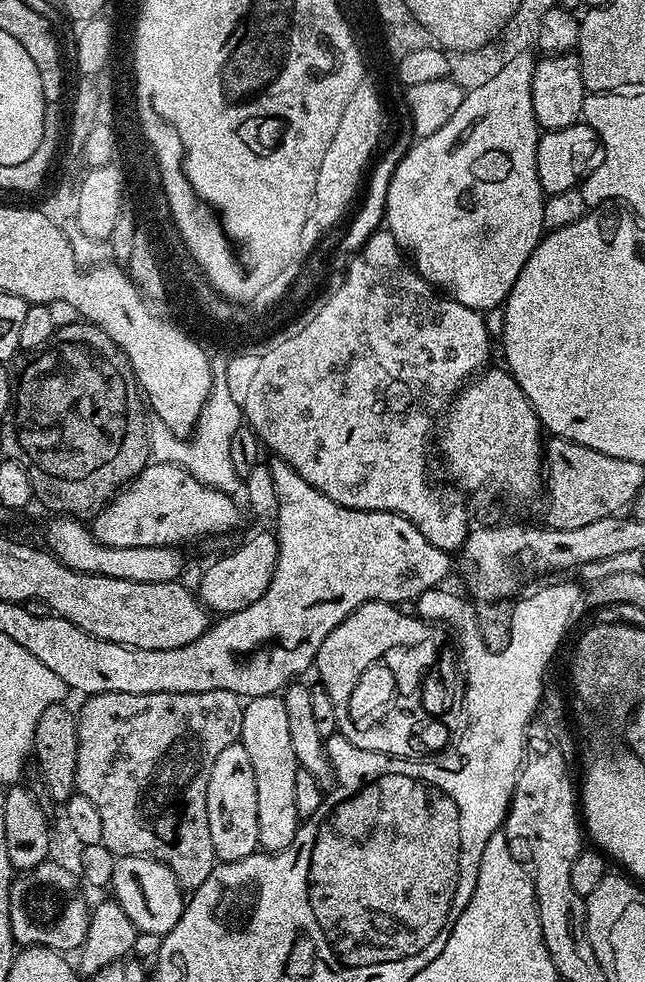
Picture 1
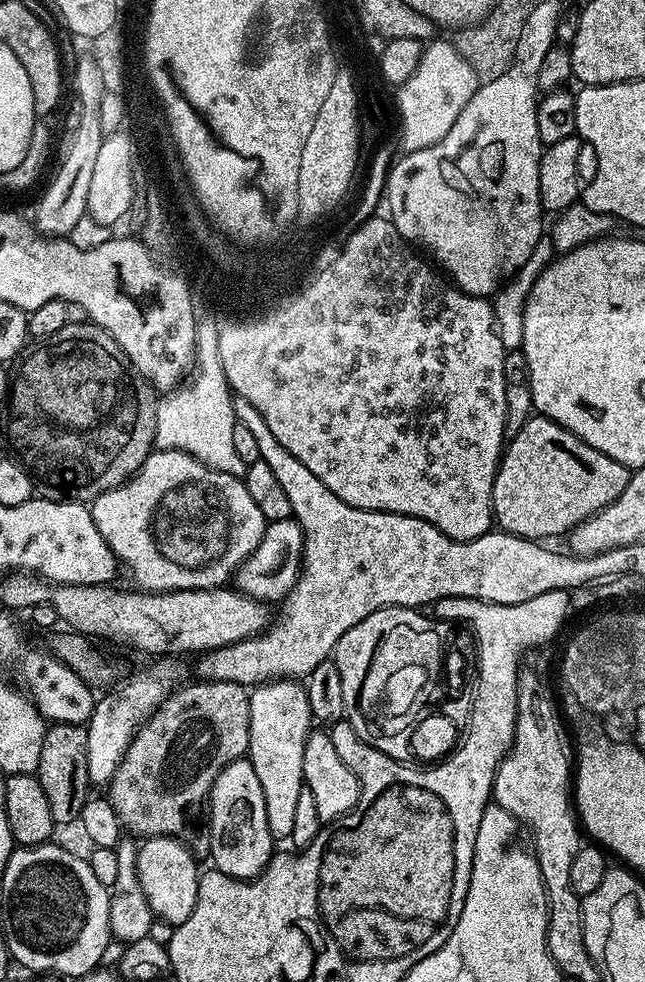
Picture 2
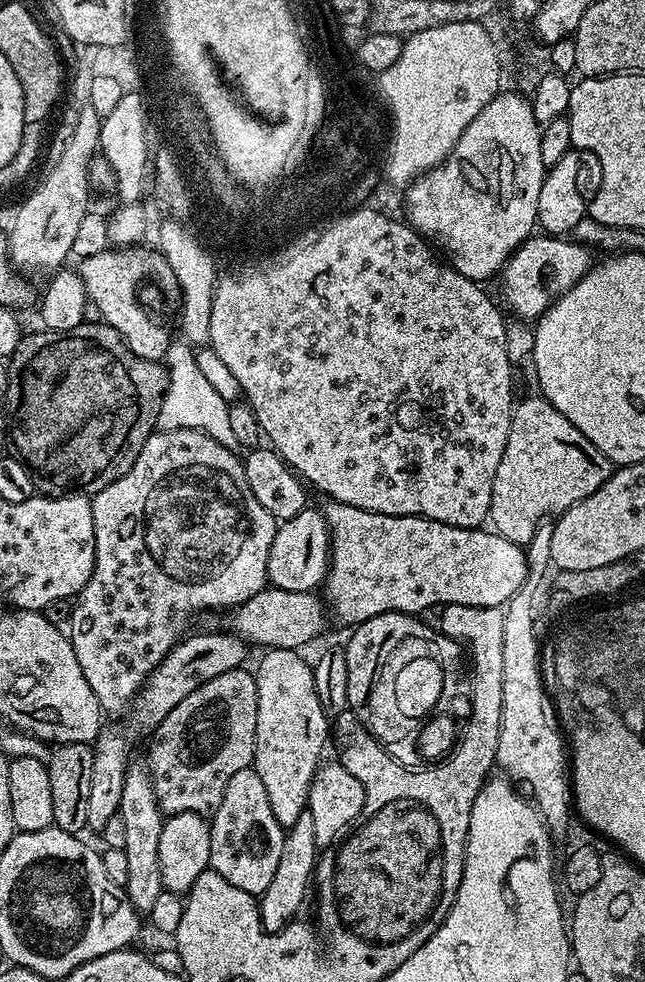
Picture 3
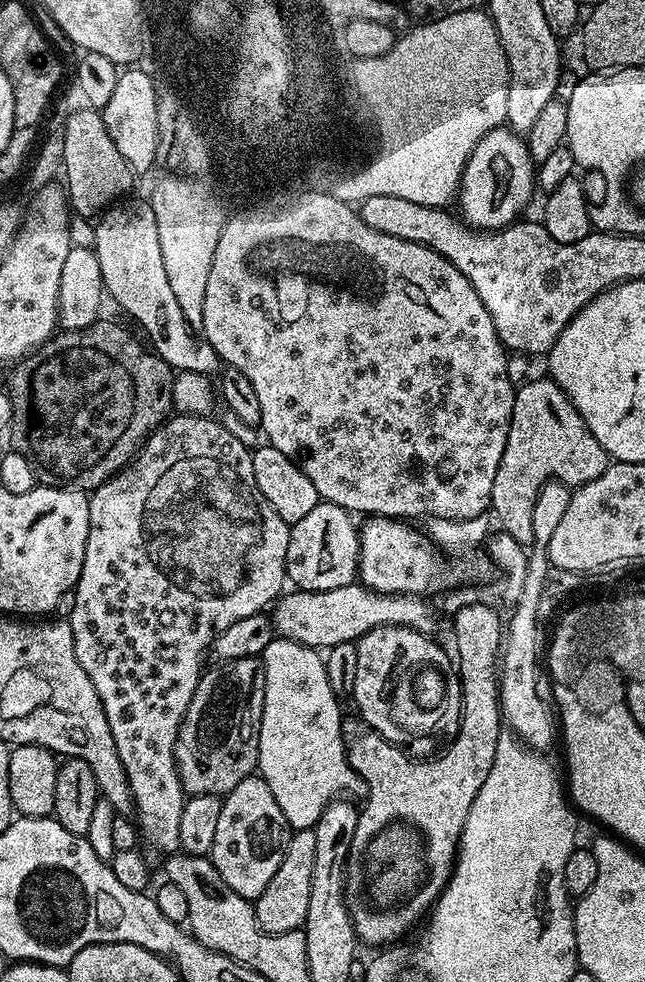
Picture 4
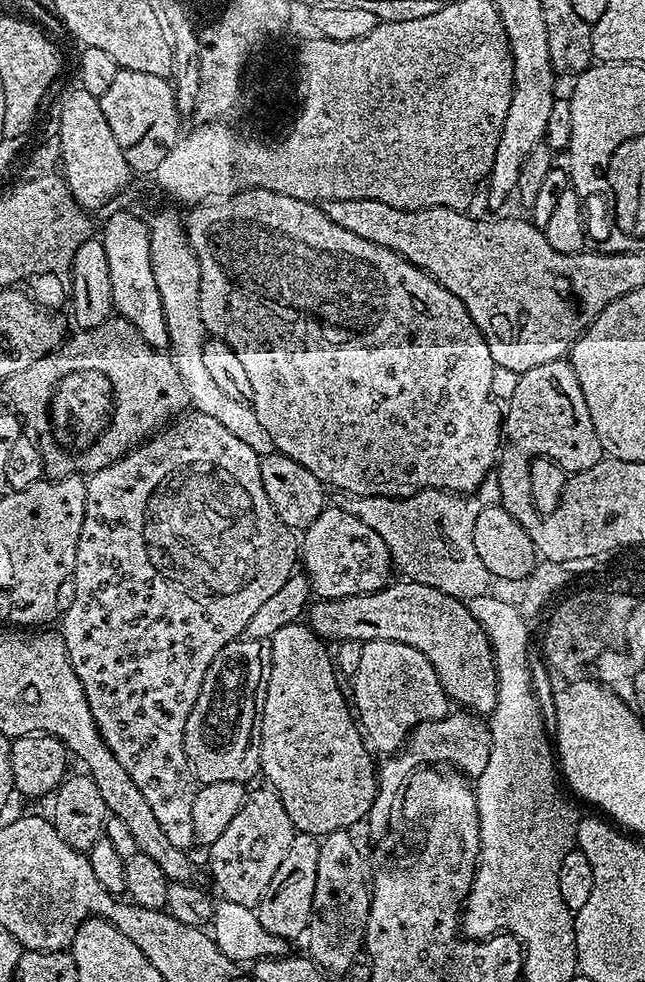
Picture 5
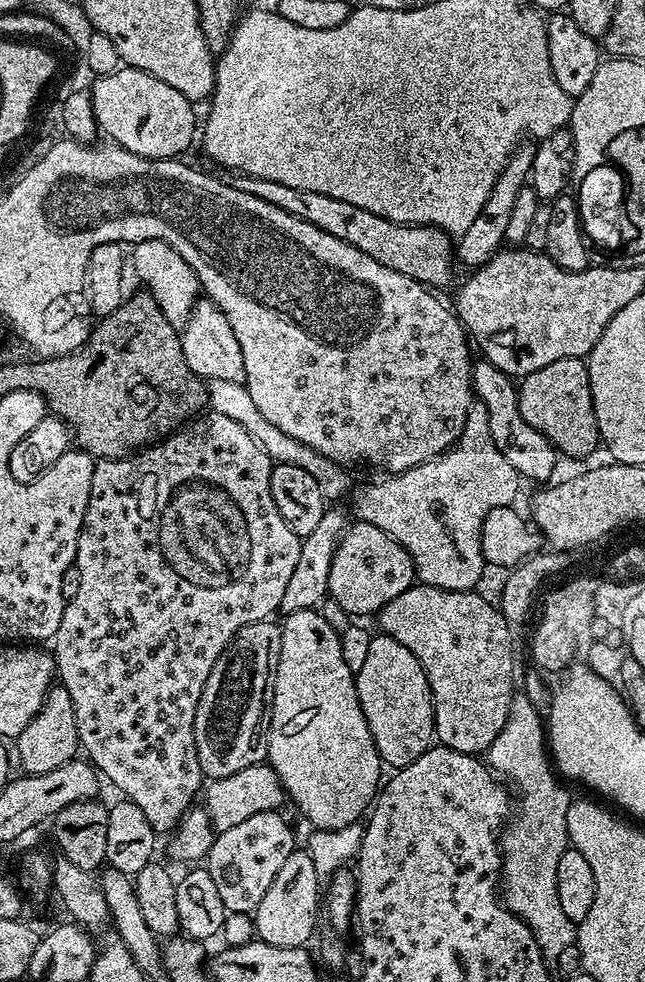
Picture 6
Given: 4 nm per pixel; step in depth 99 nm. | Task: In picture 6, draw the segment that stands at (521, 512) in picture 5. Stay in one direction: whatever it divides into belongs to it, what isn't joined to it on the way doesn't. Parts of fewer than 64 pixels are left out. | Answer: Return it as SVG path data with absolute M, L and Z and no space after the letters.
M574 356L562 358L523 377L518 384L518 410L522 410L522 418L526 418L526 422L538 430L538 434L546 434L557 453L588 456L596 447L601 447L598 422L594 418L594 402L590 394L588 365L583 359Z

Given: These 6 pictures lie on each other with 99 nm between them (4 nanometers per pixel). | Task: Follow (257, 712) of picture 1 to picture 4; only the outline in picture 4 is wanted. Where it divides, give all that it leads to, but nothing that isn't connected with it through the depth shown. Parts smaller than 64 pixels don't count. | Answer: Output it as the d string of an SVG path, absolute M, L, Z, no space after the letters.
M274 638L266 646L262 663L264 665L264 705L258 734L258 775L266 782L266 786L270 786L270 794L274 794L282 814L286 814L289 829L315 829L318 818L322 818L326 806L341 794L363 797L366 792L364 781L349 766L344 753L340 729L341 701L334 694L334 690L330 690L324 656L317 649L307 648L293 640Z

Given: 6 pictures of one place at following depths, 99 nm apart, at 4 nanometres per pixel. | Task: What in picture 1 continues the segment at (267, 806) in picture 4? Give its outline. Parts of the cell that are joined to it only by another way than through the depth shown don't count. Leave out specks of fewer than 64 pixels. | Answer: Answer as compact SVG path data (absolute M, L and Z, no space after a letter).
M231 744L218 754L210 770L210 782L206 782L206 814L210 818L210 838L214 838L217 861L241 860L260 848L258 786L254 783L254 765L244 744Z

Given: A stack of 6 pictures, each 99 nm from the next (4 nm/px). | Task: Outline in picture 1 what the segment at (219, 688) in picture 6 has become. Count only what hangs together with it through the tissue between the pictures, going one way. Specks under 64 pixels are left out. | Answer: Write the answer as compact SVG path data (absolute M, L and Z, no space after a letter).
M206 690L205 692L159 692L158 694L118 694L117 692L103 692L97 696L88 696L85 704L78 708L78 750L76 751L76 792L90 798L94 802L98 814L102 817L102 838L100 843L117 858L121 856L149 856L160 860L172 871L174 878L178 878L181 889L194 890L210 878L210 874L217 866L214 838L210 838L210 818L206 814L206 782L210 782L210 770L218 759L218 754L226 750L226 746L237 743L242 730L244 704L241 697L230 690Z

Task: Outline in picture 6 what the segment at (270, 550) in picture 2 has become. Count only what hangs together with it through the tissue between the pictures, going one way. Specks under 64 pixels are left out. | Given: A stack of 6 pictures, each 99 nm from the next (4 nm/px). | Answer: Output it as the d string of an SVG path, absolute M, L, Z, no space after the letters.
M352 522L345 527L340 542L334 550L334 558L330 562L330 582L328 583L328 596L340 603L344 612L349 612L352 618L364 618L371 614L379 614L386 606L386 602L394 602L398 594L412 587L416 580L416 567L410 554L394 538L390 538L378 526L370 526L359 522Z

